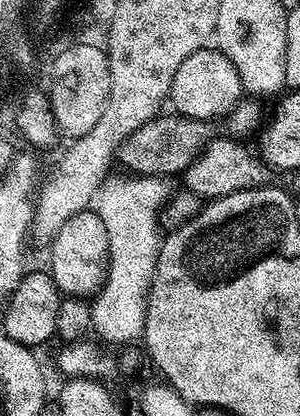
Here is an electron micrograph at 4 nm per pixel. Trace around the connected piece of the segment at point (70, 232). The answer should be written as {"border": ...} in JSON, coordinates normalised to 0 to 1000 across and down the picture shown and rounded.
{"border":[[[303,500],[233,517],[220,536],[170,572],[173,611],[160,627],[173,635],[167,659],[203,707],[233,714],[290,716],[330,704],[360,666],[360,615],[367,613],[367,575],[353,575],[353,536],[340,536],[330,510]]]}

